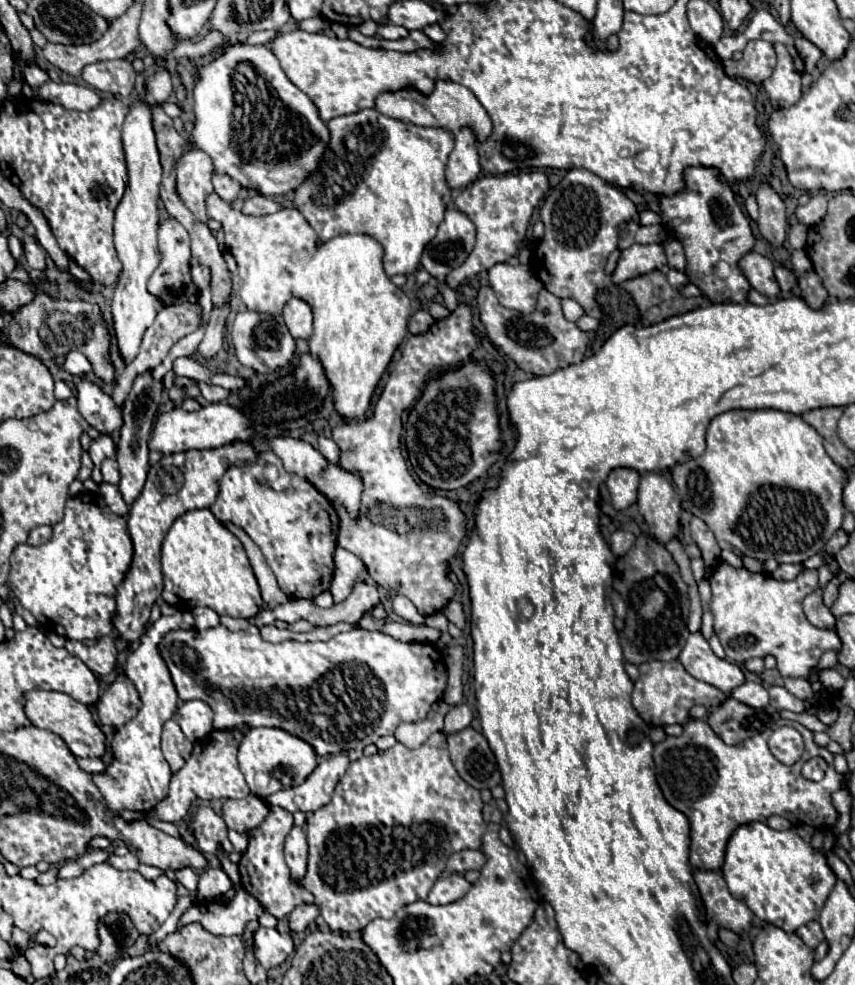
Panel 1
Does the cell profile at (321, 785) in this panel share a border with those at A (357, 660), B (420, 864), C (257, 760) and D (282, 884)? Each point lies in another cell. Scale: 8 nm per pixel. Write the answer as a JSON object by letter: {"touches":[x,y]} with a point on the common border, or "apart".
{"A":{"touches":[332,753]},"B":{"touches":[333,792]},"C":{"touches":[299,784]},"D":{"touches":[282,808]}}

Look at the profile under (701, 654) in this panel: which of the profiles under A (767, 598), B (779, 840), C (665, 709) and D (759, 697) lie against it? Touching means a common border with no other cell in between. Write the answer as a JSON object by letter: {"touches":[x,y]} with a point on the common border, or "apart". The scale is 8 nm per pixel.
{"A":{"touches":[734,662]},"B":"apart","C":{"touches":[700,679]},"D":{"touches":[736,687]}}

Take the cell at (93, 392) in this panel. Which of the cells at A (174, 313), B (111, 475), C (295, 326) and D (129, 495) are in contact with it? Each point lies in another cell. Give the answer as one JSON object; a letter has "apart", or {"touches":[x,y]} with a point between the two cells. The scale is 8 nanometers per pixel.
{"A":{"touches":[113,402]},"B":"apart","C":"apart","D":{"touches":[122,420]}}

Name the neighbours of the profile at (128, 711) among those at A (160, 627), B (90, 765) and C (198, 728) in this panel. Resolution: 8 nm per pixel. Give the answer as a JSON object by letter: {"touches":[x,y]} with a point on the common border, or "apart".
{"A":{"touches":[139,699]},"B":"apart","C":"apart"}

